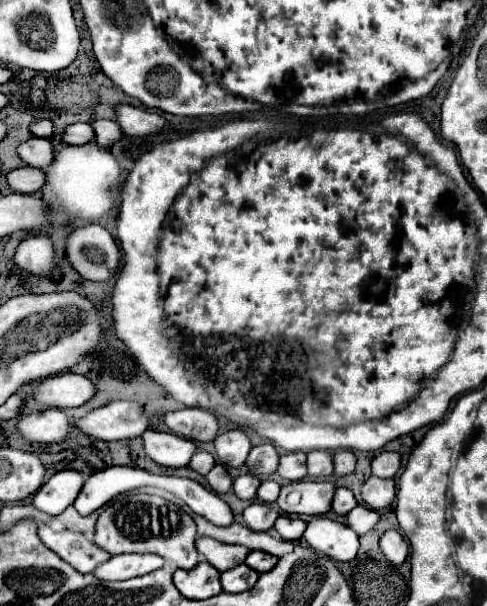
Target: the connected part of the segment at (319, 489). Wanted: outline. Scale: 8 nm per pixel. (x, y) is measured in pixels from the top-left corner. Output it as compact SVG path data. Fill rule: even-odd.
M295 481L281 489L277 505L285 513L297 515L325 515L337 485L329 481Z

